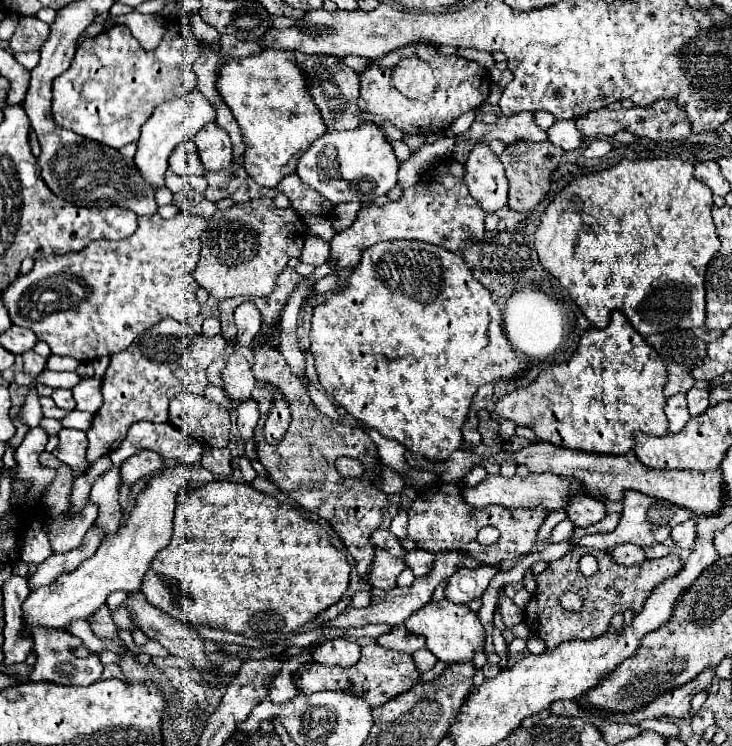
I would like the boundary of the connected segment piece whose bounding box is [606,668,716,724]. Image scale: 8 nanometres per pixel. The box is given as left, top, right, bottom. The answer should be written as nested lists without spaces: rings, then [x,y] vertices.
[[[706,668],[702,674],[698,674],[698,678],[686,682],[686,686],[680,686],[670,690],[668,694],[662,694],[660,698],[656,698],[642,710],[636,710],[630,714],[618,714],[618,716],[606,714],[606,718],[614,722],[630,722],[630,724],[636,724],[638,720],[644,720],[644,718],[658,718],[658,716],[682,718],[690,712],[690,700],[694,698],[694,694],[708,688],[714,676],[716,676],[716,668]]]

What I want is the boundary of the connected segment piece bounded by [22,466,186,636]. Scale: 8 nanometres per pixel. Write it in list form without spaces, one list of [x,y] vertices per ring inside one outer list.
[[[184,466],[166,468],[162,476],[152,478],[144,492],[138,494],[136,506],[130,512],[130,518],[124,526],[120,526],[116,536],[108,536],[96,554],[84,560],[74,572],[66,572],[56,578],[50,586],[42,586],[30,592],[26,602],[22,604],[22,620],[24,630],[22,636],[32,636],[36,626],[48,630],[66,630],[72,620],[84,620],[92,616],[114,590],[136,592],[142,584],[144,572],[150,566],[150,560],[158,550],[162,550],[172,536],[172,518],[176,510],[176,496],[180,488],[184,488],[186,476]]]

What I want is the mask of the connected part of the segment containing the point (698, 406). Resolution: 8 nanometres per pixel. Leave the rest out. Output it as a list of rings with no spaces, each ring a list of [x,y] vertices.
[[[692,388],[692,390],[688,390],[686,400],[688,400],[690,416],[698,416],[698,414],[702,414],[708,408],[708,390]]]

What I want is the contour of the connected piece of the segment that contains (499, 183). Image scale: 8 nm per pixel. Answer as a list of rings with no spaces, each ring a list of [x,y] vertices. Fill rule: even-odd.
[[[478,142],[466,160],[466,186],[486,212],[496,212],[508,202],[506,170],[488,142]]]

